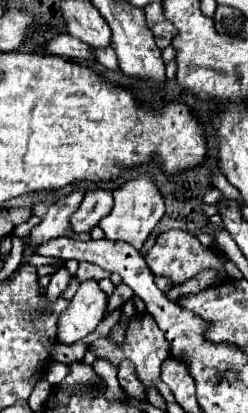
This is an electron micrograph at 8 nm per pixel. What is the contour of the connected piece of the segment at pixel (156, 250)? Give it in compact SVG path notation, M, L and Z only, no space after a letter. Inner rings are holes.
M166 231L160 233L154 247L150 249L150 253L146 255L146 263L150 267L150 271L156 277L166 277L172 287L178 287L182 283L186 283L188 279L196 277L198 273L202 273L202 269L214 269L218 273L216 285L220 285L222 281L228 279L228 273L224 269L224 259L220 257L220 253L212 247L204 247L196 235L186 233L186 231Z

